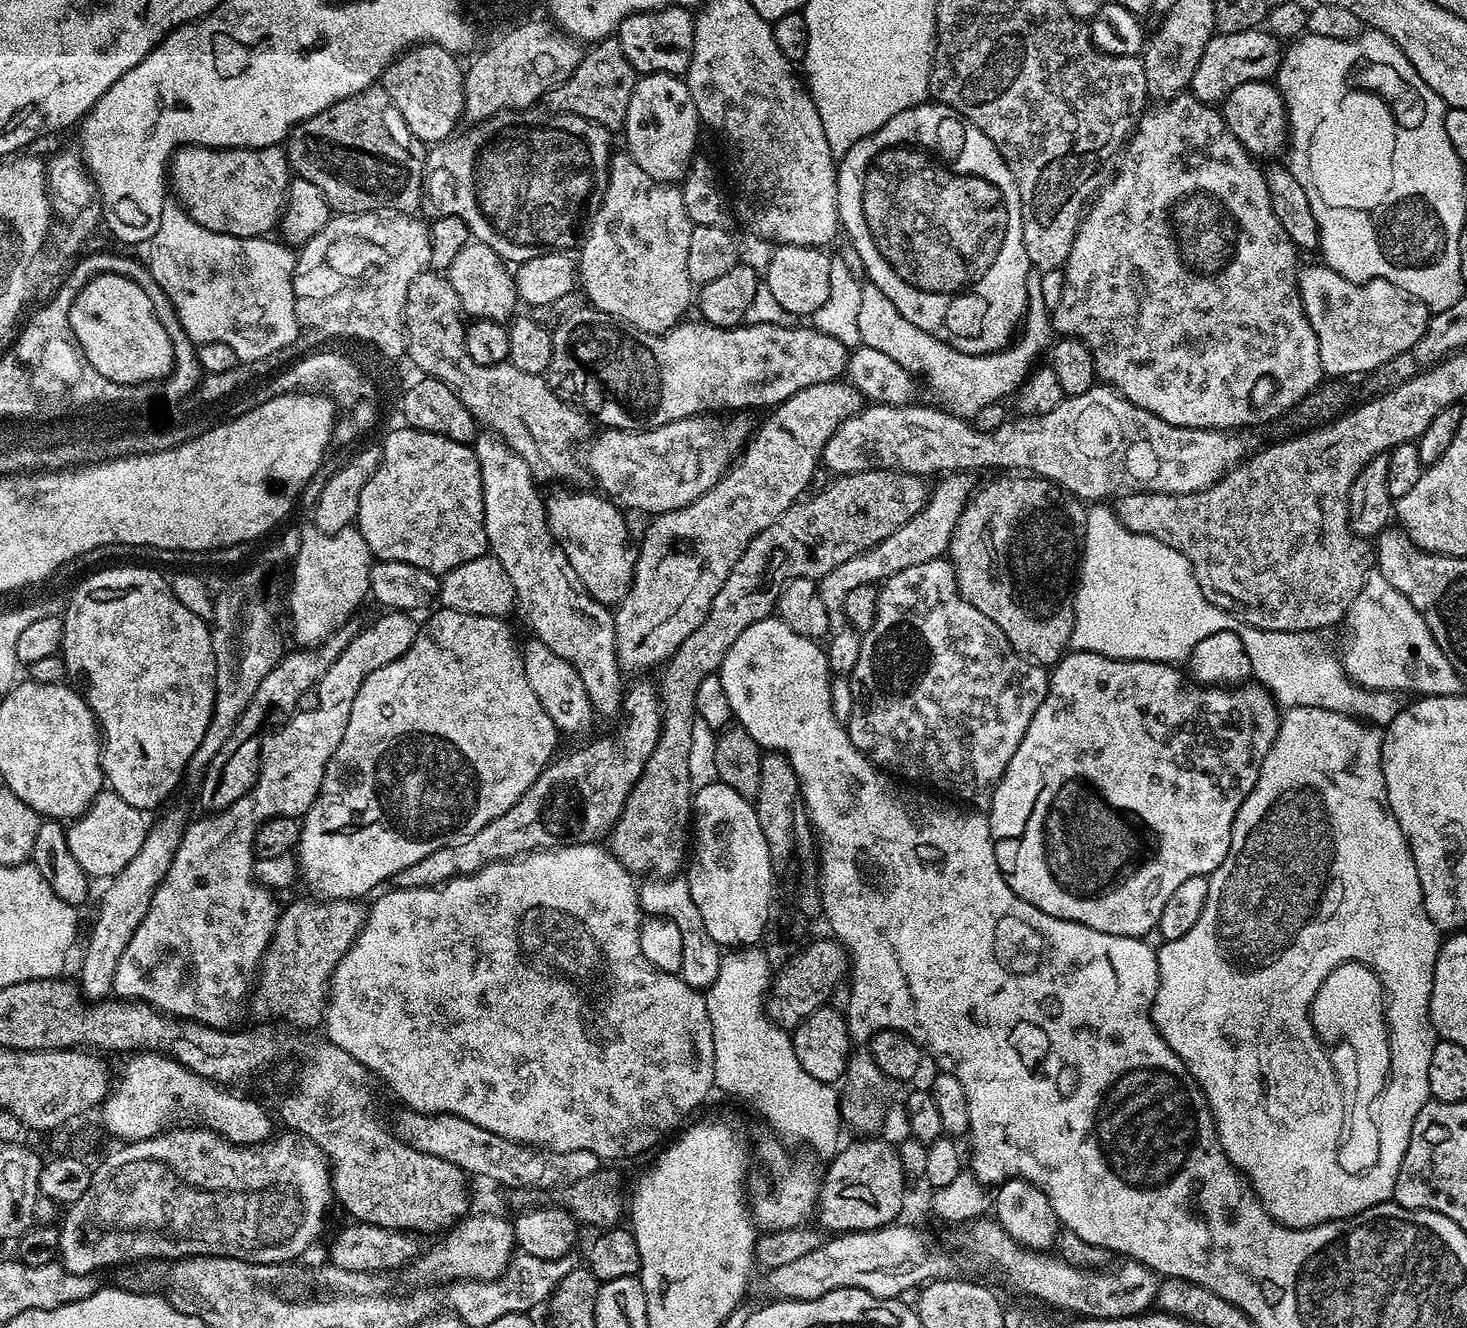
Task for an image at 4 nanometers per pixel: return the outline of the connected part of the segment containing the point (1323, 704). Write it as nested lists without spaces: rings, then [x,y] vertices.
[[[1244,626],[1239,629],[1239,634],[1250,658],[1252,676],[1272,693],[1277,705],[1285,709],[1321,708],[1384,730],[1406,707],[1405,693],[1376,692],[1373,688],[1355,684],[1340,667],[1339,659],[1332,657],[1331,660],[1324,652],[1312,653],[1299,632],[1272,632]]]

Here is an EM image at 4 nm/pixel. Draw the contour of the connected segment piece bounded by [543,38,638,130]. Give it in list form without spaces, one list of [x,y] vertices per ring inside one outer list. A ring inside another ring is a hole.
[[[605,38],[589,48],[592,49],[583,53],[578,67],[544,95],[543,103],[549,112],[569,112],[609,130],[623,129],[638,79],[636,67],[626,58],[619,39]]]

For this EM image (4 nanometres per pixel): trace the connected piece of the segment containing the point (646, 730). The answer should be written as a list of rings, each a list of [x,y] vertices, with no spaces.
[[[648,678],[637,679],[640,681],[627,689],[628,717],[617,726],[613,740],[596,740],[569,756],[553,759],[506,814],[498,814],[494,822],[486,822],[482,830],[457,844],[434,850],[434,854],[426,854],[422,862],[406,866],[406,870],[394,877],[395,887],[434,888],[447,884],[453,877],[470,876],[500,860],[514,860],[530,852],[573,842],[592,842],[599,832],[607,833],[624,809],[644,761],[648,760],[660,736],[662,705],[657,696],[658,688],[653,681],[651,684],[644,679]]]

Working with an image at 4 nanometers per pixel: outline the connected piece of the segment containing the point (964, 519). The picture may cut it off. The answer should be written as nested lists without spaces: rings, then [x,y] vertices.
[[[1000,474],[997,476],[1000,477],[990,481],[985,488],[977,487],[973,491],[972,499],[968,501],[968,507],[958,518],[958,526],[954,530],[950,545],[950,560],[956,570],[956,581],[961,594],[967,596],[969,602],[978,610],[982,610],[982,614],[986,614],[986,618],[990,618],[990,622],[994,622],[994,626],[998,626],[998,630],[1002,630],[1002,634],[1006,634],[1010,646],[1014,646],[1018,655],[1024,656],[1034,664],[1054,666],[1061,656],[1065,655],[1072,638],[1074,614],[1076,613],[1074,589],[1078,583],[1078,569],[1082,559],[1082,537],[1086,508],[1077,497],[1065,492],[1059,484],[1053,484],[1052,481],[1045,480],[1035,474]]]

